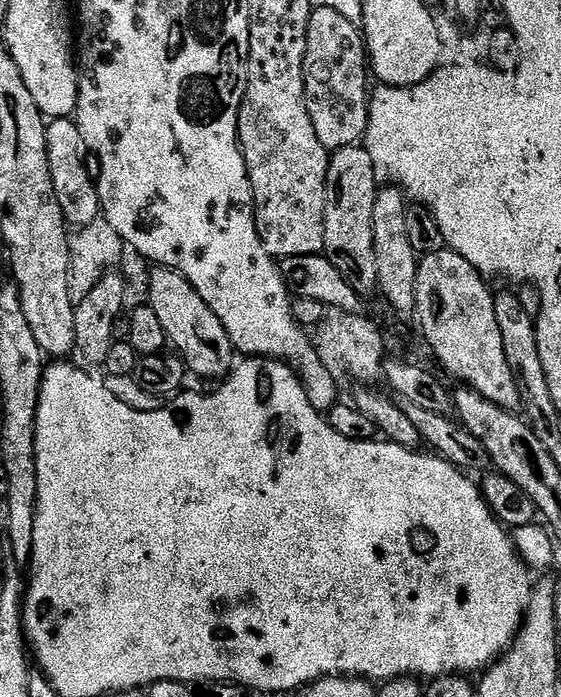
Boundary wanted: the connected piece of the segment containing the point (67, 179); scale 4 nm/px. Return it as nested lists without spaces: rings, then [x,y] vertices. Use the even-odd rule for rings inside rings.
[[[49,119],[47,121],[46,154],[50,164],[50,178],[54,184],[54,194],[60,203],[65,225],[79,230],[87,227],[90,223],[94,223],[101,215],[100,196],[96,193],[93,173],[91,176],[88,173],[87,166],[84,165],[86,147],[84,139],[80,137],[75,119]]]

